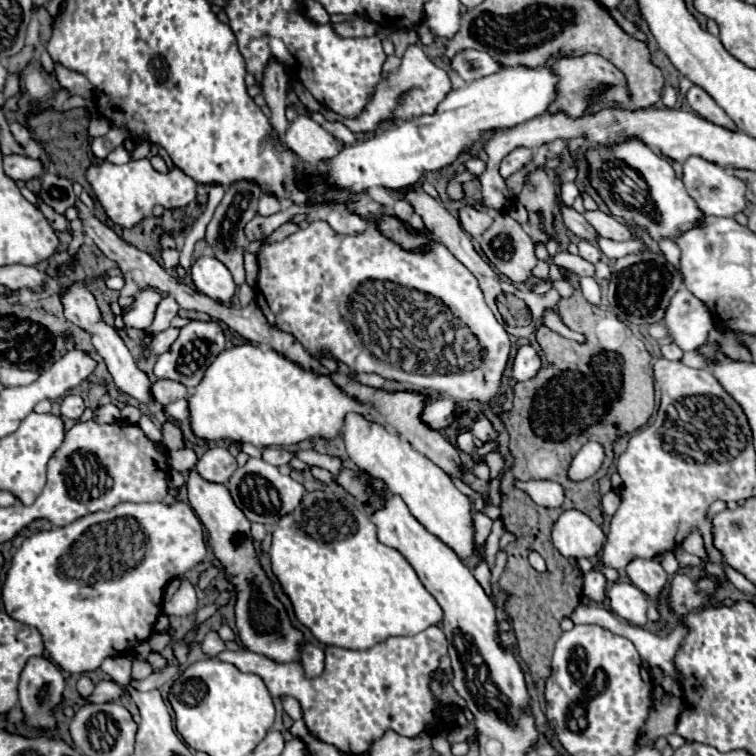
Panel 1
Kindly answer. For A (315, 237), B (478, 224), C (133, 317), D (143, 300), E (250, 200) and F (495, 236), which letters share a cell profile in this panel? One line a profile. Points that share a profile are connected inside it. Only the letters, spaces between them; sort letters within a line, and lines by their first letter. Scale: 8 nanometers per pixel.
A
B
C D
E
F

